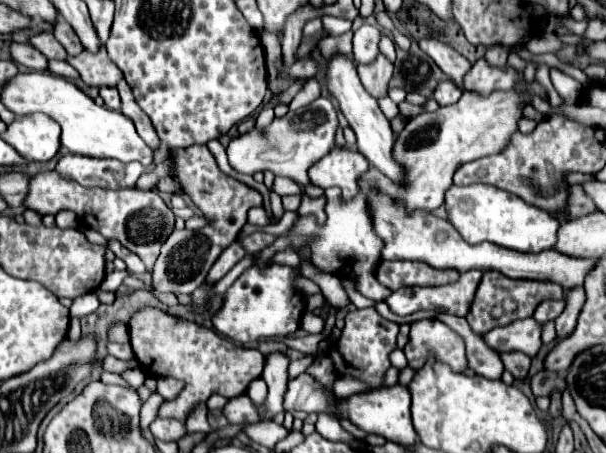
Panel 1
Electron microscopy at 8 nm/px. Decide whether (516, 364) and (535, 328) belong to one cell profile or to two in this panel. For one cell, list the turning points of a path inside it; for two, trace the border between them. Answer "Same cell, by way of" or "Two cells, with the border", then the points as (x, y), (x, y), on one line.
Two cells, with the border (500, 354), (518, 351), (520, 354), (528, 355), (531, 358)

